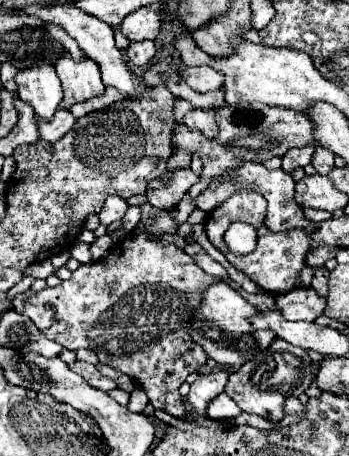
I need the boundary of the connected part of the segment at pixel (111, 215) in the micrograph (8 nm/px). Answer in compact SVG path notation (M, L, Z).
M114 195L114 197L108 197L106 203L104 203L104 207L102 207L102 211L98 213L100 223L102 223L102 225L110 225L110 223L114 223L114 221L120 221L120 219L124 217L126 209L128 209L128 205L126 205L124 199L120 199L120 197L116 197L116 195Z

